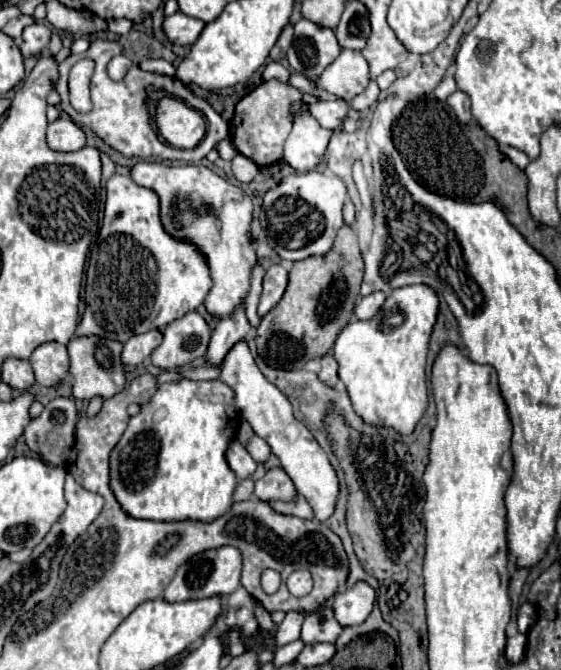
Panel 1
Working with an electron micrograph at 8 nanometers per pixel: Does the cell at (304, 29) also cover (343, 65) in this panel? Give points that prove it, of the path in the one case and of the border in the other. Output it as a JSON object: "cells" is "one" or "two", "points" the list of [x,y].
{"cells":"two","points":[[315,84],[319,75],[325,70],[325,67],[328,67],[339,56],[342,48]]}

